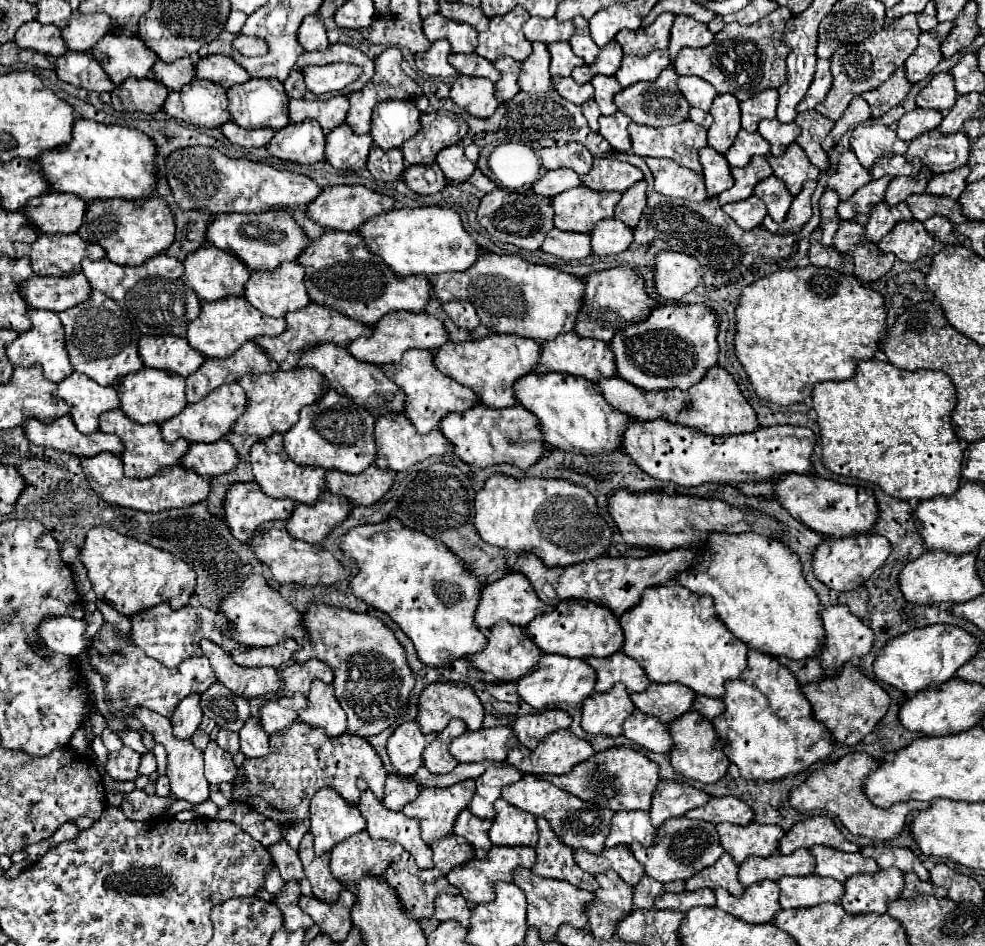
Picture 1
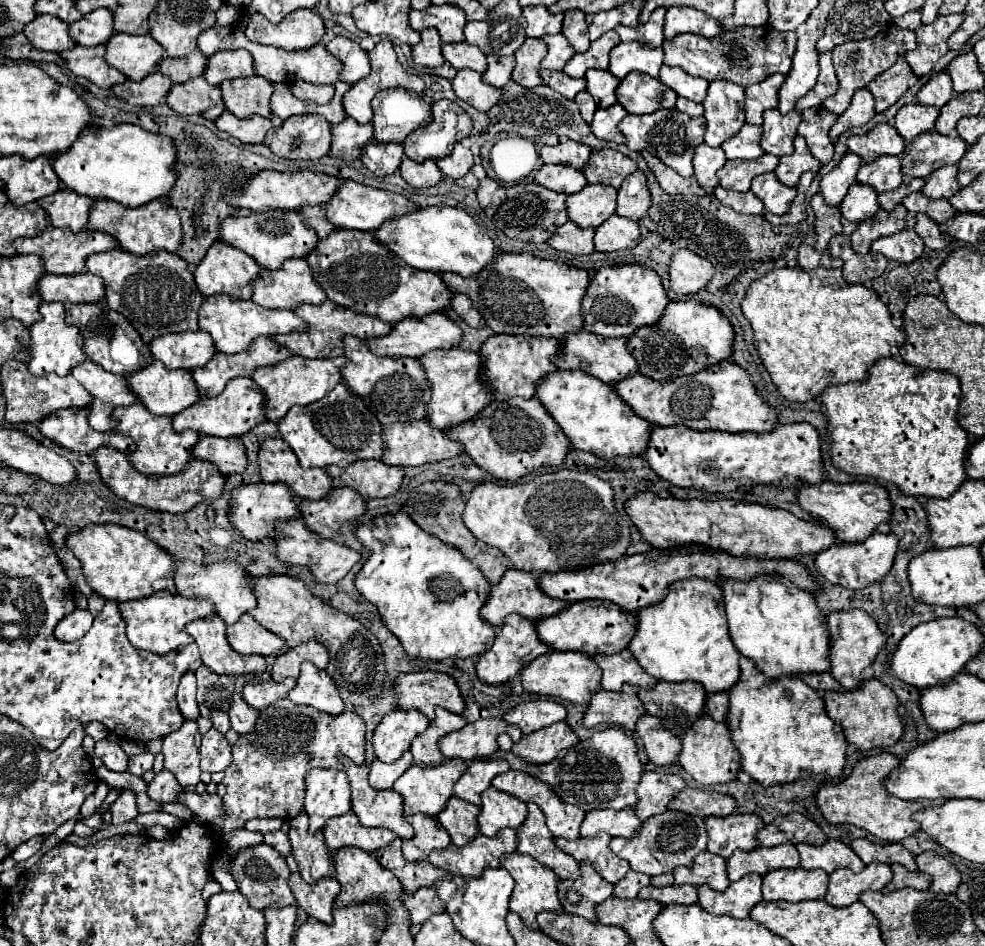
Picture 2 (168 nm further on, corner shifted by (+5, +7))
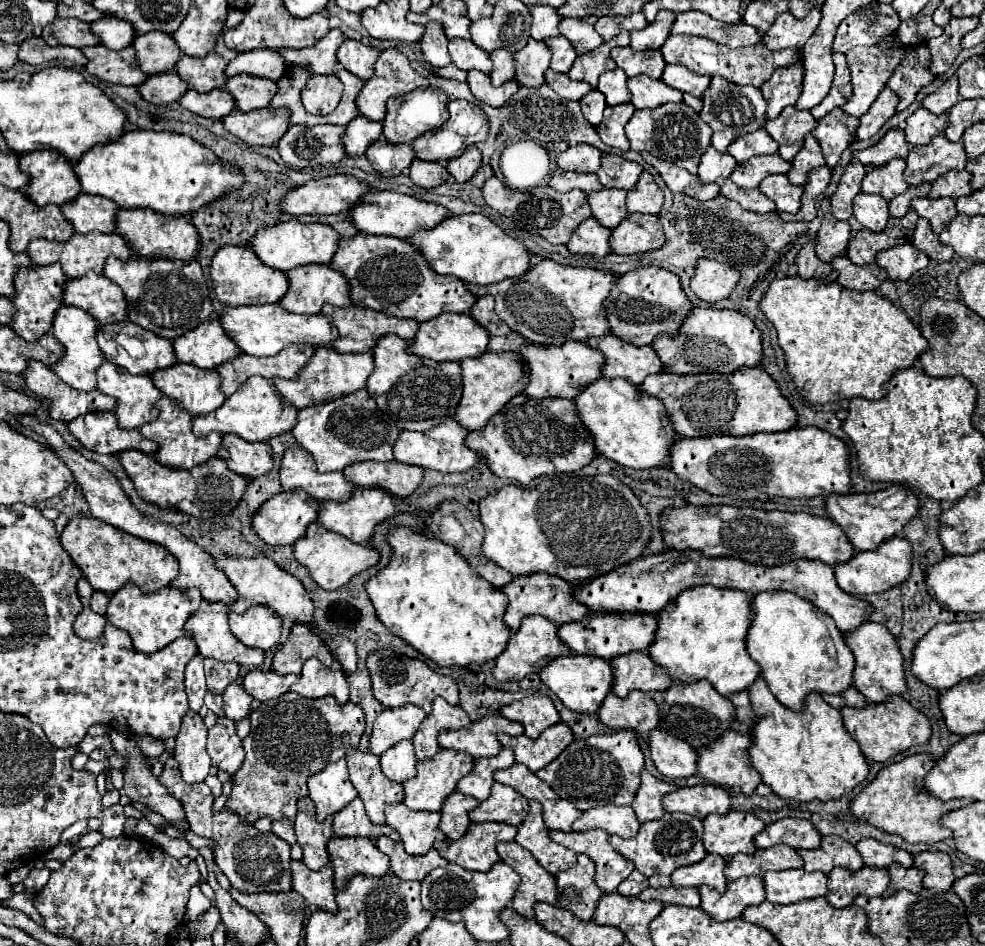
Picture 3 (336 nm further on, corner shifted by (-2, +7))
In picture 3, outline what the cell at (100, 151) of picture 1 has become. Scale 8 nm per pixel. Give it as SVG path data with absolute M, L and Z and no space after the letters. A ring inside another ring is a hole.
M132 130L114 142L94 146L74 164L74 170L84 192L110 198L120 208L150 208L164 216L188 216L244 182L236 166L224 164L190 136L154 130Z

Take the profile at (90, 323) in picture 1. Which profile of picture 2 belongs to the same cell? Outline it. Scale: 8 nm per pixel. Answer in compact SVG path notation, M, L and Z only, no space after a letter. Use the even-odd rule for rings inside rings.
M101 300L101 302L89 302L89 304L65 304L65 310L67 310L67 322L69 322L69 326L77 326L79 332L83 334L83 352L85 352L87 360L91 360L91 362L103 366L107 372L121 374L121 376L125 376L125 374L129 374L129 372L133 372L133 370L139 370L139 368L143 368L147 362L151 362L151 352L149 352L147 346L141 342L137 330L135 330L119 312L113 312L113 310L107 306L105 300ZM115 326L125 326L127 336L137 344L137 348L139 348L139 366L131 366L131 368L129 368L129 366L123 366L121 362L113 362L113 360L111 360L111 356L109 356L109 344L111 344L111 342L109 342L109 340L111 340L111 336L113 336L113 328L115 328Z

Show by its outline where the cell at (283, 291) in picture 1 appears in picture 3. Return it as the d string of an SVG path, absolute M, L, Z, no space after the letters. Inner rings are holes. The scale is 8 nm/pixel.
M300 266L288 272L290 288L280 306L294 314L318 314L324 304L350 306L350 284L330 266Z

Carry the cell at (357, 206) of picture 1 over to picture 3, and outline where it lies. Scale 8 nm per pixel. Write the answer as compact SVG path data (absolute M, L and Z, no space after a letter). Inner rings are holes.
M380 192L374 202L364 202L352 208L352 220L356 228L364 234L376 234L376 236L394 236L394 238L410 238L418 230L432 230L440 222L450 218L450 212L434 202L424 202L414 196L398 194L398 192Z

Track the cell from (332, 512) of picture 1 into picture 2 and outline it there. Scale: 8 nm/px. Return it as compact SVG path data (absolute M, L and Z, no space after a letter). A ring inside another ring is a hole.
M333 488L321 500L301 500L299 512L313 534L333 538L345 520L355 520L365 512L365 500L349 488Z

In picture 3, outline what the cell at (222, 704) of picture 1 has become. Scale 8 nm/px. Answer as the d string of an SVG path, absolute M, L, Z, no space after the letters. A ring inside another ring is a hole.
M206 658L204 672L208 680L208 690L216 694L222 694L224 686L238 680L238 664L232 664L232 662L218 662L214 658Z

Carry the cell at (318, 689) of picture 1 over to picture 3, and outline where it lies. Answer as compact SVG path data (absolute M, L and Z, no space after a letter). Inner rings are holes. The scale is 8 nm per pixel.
M310 658L304 662L300 680L292 684L292 692L306 696L306 698L322 698L322 696L336 696L340 704L348 702L348 682L340 668L328 668L318 658Z

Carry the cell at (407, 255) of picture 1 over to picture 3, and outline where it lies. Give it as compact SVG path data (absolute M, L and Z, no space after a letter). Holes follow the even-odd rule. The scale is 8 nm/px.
M484 214L450 216L432 230L415 232L408 241L422 250L422 254L428 258L428 264L438 274L456 276L466 284L492 284L506 278L520 278L532 266L532 252Z

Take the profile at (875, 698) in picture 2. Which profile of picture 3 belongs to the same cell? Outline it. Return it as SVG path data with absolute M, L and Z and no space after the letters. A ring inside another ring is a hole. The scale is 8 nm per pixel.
M892 696L888 702L882 704L870 704L864 710L844 708L840 712L844 718L844 728L858 742L860 750L870 762L886 762L896 754L902 754L910 746L926 744L932 736L930 720L920 710L912 708L910 702L904 700L902 696Z

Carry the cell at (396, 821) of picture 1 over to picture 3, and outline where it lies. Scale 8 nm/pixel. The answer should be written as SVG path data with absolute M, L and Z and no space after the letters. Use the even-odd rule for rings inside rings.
M346 746L346 762L350 782L364 800L366 814L376 824L384 824L384 806L398 804L404 800L402 784L386 778L380 768L380 758L372 752L362 752L358 748Z

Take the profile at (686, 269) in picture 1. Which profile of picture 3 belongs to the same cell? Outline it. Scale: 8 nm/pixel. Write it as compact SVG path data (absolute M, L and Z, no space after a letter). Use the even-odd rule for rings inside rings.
M702 258L698 262L696 276L692 278L690 288L700 300L714 304L728 298L736 288L738 280L740 280L740 272L734 270L732 266L724 266L716 260Z

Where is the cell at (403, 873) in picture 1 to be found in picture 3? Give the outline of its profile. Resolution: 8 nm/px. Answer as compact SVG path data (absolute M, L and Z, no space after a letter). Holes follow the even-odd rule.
M384 836L376 840L376 846L380 852L384 852L390 858L392 872L404 880L422 880L430 870L438 866L448 866L448 862L434 848L428 854L410 856L404 852L402 842L394 842Z

